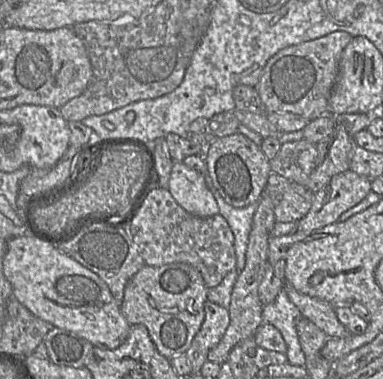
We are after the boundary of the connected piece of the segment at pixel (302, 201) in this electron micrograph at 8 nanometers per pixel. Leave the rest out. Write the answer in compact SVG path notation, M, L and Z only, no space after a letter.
M271 172L264 193L274 201L276 222L299 221L309 211L314 192L307 186Z

